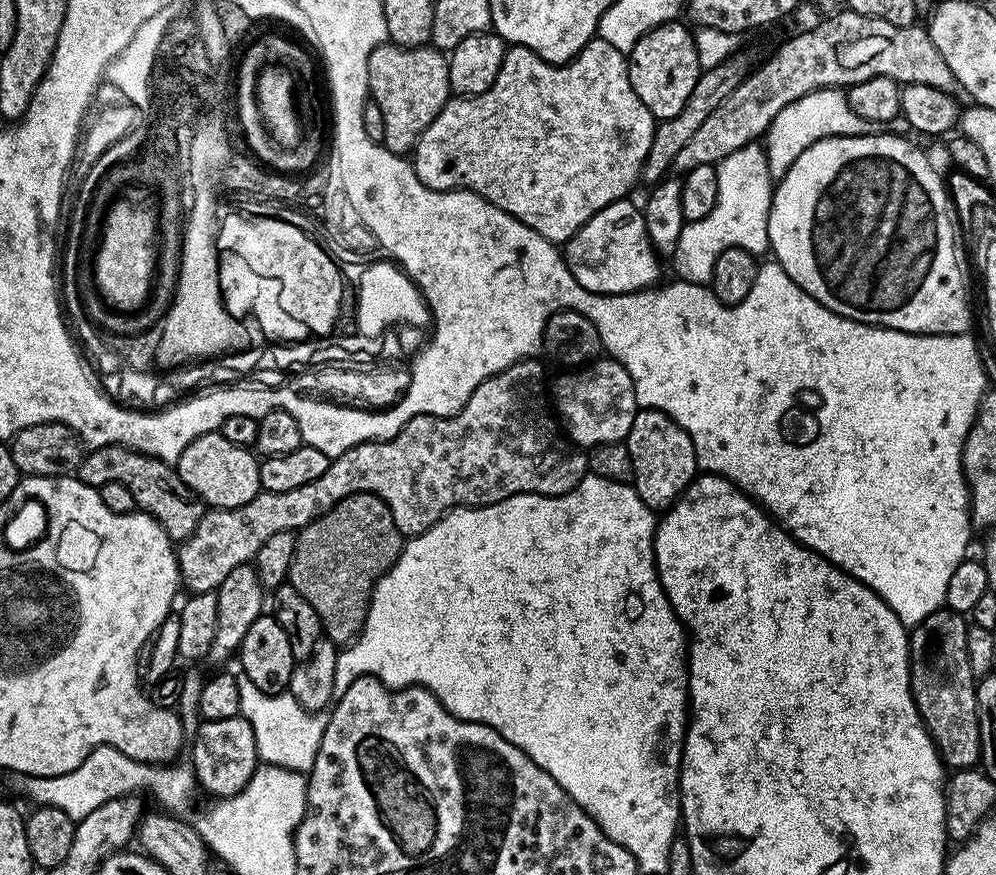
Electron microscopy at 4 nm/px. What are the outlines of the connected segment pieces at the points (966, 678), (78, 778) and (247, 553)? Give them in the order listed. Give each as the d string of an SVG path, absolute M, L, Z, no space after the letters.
M945 606L911 629L908 673L918 714L949 769L975 769L980 763L980 711L976 709L977 677L970 670L966 634L970 624Z
M104 744L100 748L95 748L87 758L74 770L66 774L57 776L21 776L13 775L12 788L16 792L21 792L31 803L36 806L49 804L58 810L70 814L70 818L79 822L86 818L88 814L94 814L100 806L111 800L117 800L123 796L133 794L144 794L148 791L160 805L168 810L176 810L176 807L187 798L188 792L184 789L184 784L180 781L180 772L176 766L157 766L138 762L122 750L112 748Z
M536 358L518 360L506 370L486 378L476 387L474 394L470 394L470 398L452 416L415 416L410 422L406 422L406 426L394 438L389 440L369 440L366 444L359 444L350 450L346 450L329 463L326 474L322 474L322 478L314 478L314 482L310 482L306 486L298 486L298 490L282 490L281 492L265 492L261 490L253 500L246 502L246 506L213 508L205 511L204 517L200 519L198 526L194 530L194 534L190 534L190 538L182 541L176 553L176 561L180 567L181 585L185 589L189 588L187 591L192 594L215 592L219 588L220 583L229 576L230 570L255 561L258 550L262 550L262 542L266 542L266 538L270 538L274 534L296 532L301 528L305 528L310 522L314 522L319 516L326 514L334 506L338 506L338 502L342 502L347 496L353 496L359 492L369 492L385 500L390 506L390 514L394 514L394 522L398 526L398 530L406 538L411 538L422 534L426 530L430 530L430 526L437 524L453 508L485 508L488 504L502 502L506 498L517 496L523 492L533 492L539 496L565 496L580 479L589 475L588 458L585 449L573 444L571 439L562 431L561 425L550 407L549 389L548 392L544 389L544 368L539 364L540 362Z

